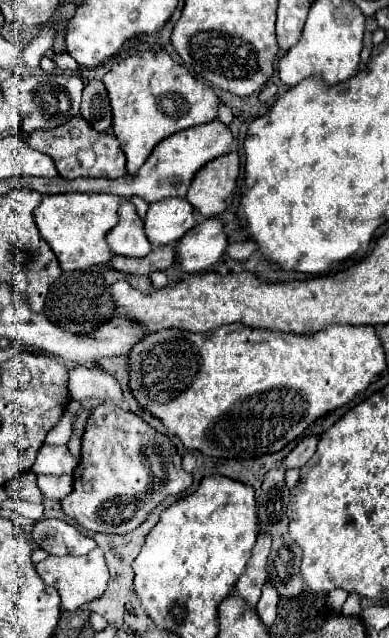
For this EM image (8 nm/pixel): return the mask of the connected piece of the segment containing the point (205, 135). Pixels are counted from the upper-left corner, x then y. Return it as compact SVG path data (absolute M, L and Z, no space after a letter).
M215 119L211 123L195 125L195 127L189 127L185 131L169 135L165 141L155 145L153 153L147 157L145 165L135 175L123 175L121 179L113 179L113 181L111 179L73 179L73 181L67 181L61 177L55 177L55 179L25 177L25 179L19 179L19 187L35 189L41 195L55 195L55 193L67 193L67 191L101 191L101 193L115 193L121 197L139 195L149 203L161 201L167 197L185 197L195 173L203 165L207 165L209 161L217 159L219 155L227 155L233 149L231 147L233 141L235 139L233 139L229 127Z

